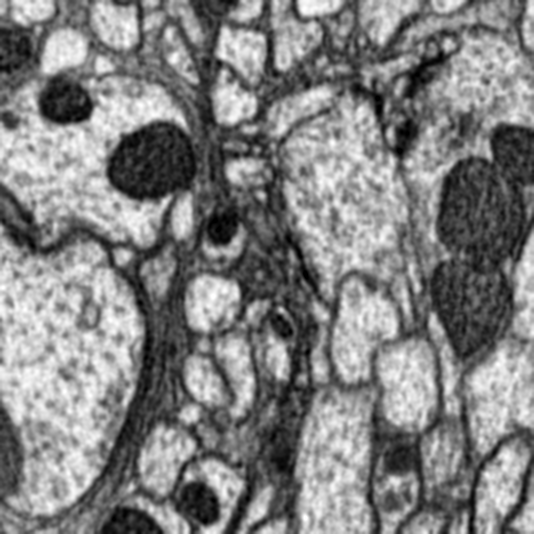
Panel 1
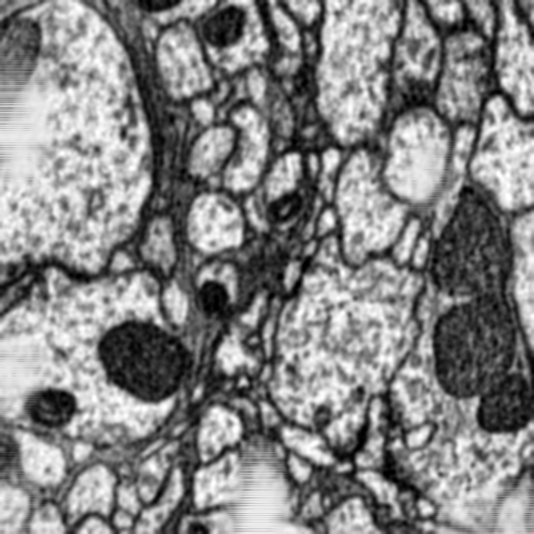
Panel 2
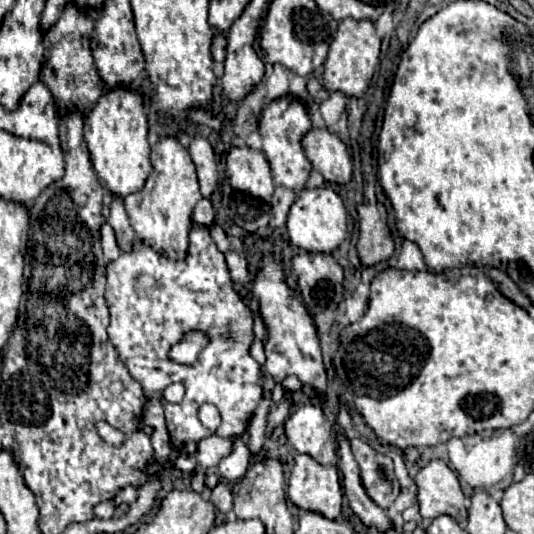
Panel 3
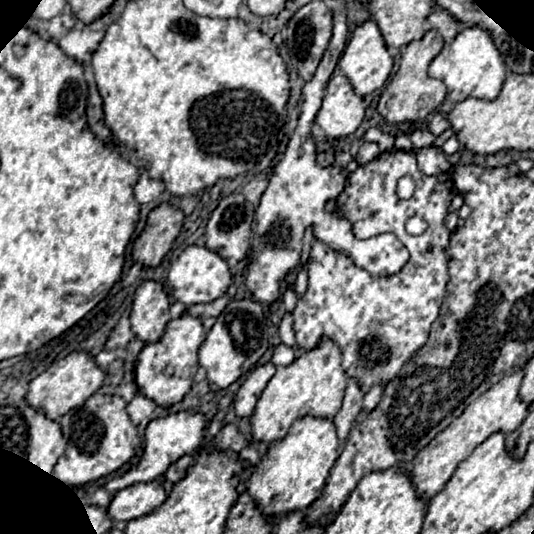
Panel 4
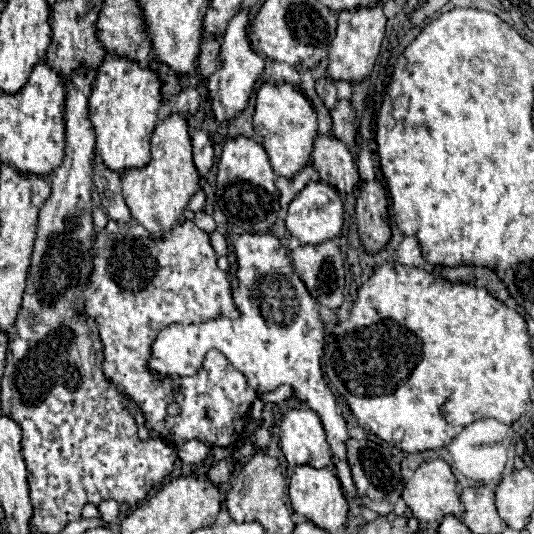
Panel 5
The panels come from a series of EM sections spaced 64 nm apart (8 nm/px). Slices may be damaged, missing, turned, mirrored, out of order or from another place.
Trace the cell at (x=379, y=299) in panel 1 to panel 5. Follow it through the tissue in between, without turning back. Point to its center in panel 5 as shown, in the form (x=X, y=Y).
(x=157, y=195)

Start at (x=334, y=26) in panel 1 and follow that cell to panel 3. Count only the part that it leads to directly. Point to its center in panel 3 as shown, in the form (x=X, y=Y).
(x=222, y=497)

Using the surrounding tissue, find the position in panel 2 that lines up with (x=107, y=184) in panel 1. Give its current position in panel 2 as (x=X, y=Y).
(x=98, y=333)

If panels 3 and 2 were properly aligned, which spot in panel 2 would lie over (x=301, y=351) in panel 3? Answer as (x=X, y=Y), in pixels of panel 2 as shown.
(x=232, y=351)

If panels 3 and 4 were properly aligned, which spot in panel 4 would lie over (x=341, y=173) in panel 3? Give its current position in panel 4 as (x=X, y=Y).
(x=151, y=296)

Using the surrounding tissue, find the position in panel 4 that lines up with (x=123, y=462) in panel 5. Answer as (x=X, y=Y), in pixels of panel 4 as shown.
(x=500, y=202)

